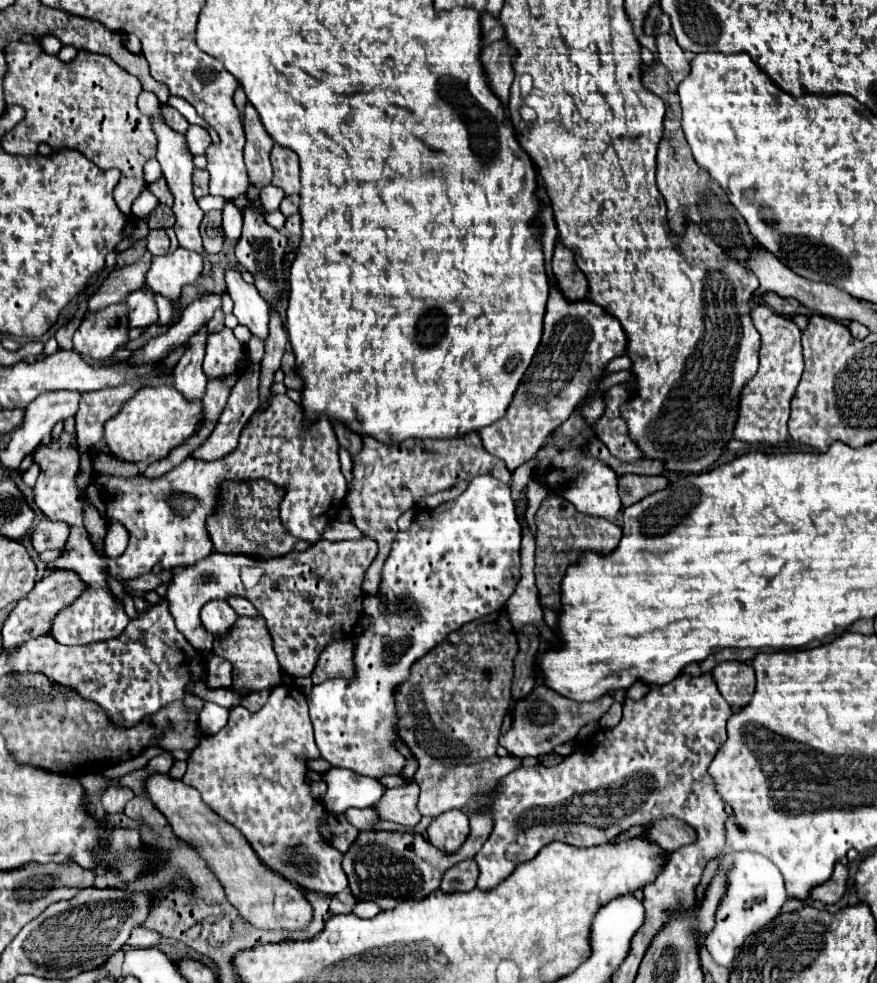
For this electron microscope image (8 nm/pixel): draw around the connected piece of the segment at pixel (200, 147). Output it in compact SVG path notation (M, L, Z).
M191 125L185 133L187 137L187 143L189 143L189 149L193 149L191 153L194 156L203 155L207 151L207 147L211 145L211 135L207 129L199 127L199 125Z

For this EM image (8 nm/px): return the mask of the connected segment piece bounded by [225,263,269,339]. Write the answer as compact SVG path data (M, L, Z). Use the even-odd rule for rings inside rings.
M229 263L225 271L227 293L233 299L233 315L239 319L241 325L247 325L253 335L265 339L267 337L267 323L269 323L269 303L259 295L255 285L243 281L241 271Z

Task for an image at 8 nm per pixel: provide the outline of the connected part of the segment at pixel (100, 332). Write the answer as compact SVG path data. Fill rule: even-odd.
M125 303L111 305L103 311L85 313L73 335L75 351L83 357L107 359L127 341L127 329L129 323Z

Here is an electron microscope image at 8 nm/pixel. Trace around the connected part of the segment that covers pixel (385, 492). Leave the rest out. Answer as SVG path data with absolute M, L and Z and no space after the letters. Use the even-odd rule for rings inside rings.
M467 433L467 437L451 441L403 441L403 445L379 445L379 441L363 437L363 451L359 457L353 457L353 481L349 483L345 505L351 509L353 525L379 543L377 559L371 563L371 569L367 569L363 583L365 595L373 595L379 589L383 563L397 535L397 519L413 509L423 497L451 489L453 485L471 481L483 473L489 473L503 483L511 483L511 471L503 461L487 453L479 433Z

